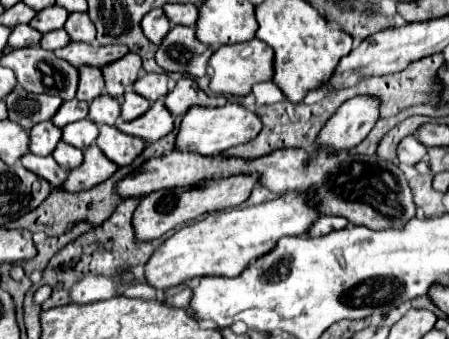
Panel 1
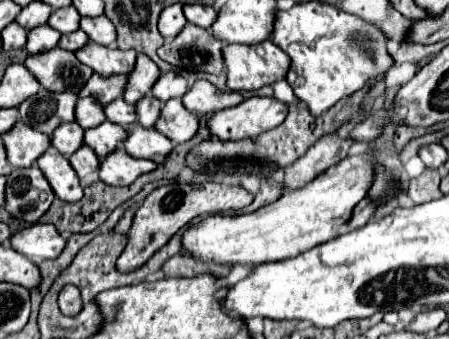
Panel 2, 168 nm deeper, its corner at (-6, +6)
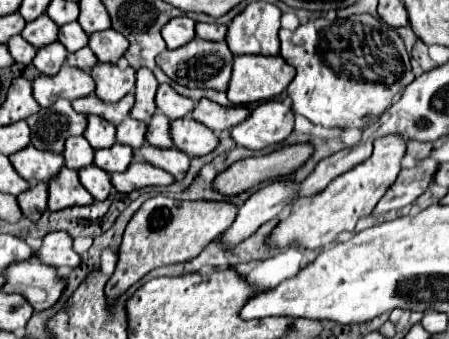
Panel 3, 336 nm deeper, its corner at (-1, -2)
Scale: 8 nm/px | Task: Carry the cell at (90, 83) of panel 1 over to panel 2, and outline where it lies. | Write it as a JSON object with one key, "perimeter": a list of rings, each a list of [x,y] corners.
{"perimeter":[[[98,72],[92,74],[92,78],[86,82],[86,86],[80,90],[80,98],[92,96],[100,104],[108,104],[114,98],[122,96],[122,88],[126,84],[124,74],[114,74],[114,76],[100,76]]]}

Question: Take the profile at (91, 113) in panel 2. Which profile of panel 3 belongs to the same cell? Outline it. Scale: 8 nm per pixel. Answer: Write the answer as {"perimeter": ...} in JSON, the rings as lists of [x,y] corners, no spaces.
{"perimeter":[[[89,116],[89,130],[85,130],[85,138],[93,150],[103,150],[115,144],[115,132],[115,126],[101,120],[101,116]]]}

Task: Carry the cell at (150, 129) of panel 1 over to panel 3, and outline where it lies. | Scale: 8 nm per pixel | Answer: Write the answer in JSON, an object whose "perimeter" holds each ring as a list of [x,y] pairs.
{"perimeter":[[[185,116],[181,120],[173,122],[173,140],[179,150],[189,154],[191,158],[195,156],[205,156],[215,150],[219,144],[219,136],[193,120],[191,116]]]}

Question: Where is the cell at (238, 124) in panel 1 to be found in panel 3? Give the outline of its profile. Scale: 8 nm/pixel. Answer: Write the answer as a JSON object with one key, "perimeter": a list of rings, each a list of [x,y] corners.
{"perimeter":[[[269,100],[251,110],[249,120],[233,128],[233,140],[251,150],[263,150],[281,144],[293,132],[295,114],[279,100]]]}

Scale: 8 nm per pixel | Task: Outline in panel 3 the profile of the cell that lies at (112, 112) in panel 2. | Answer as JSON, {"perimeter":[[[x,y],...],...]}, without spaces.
{"perimeter":[[[129,118],[129,120],[125,120],[125,124],[117,126],[117,142],[127,144],[133,150],[137,150],[145,142],[145,132],[147,132],[147,122],[137,122],[137,120]]]}

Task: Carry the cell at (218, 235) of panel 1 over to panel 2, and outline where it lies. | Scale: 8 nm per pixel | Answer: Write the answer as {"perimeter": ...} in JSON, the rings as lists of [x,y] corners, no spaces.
{"perimeter":[[[370,152],[364,156],[348,156],[330,166],[322,176],[316,176],[306,186],[286,190],[276,202],[266,204],[254,212],[240,216],[212,214],[202,222],[192,224],[182,234],[182,252],[196,262],[220,262],[220,264],[264,264],[278,262],[300,252],[306,252],[338,232],[336,228],[350,218],[354,204],[366,196],[374,174],[374,162]]]}

